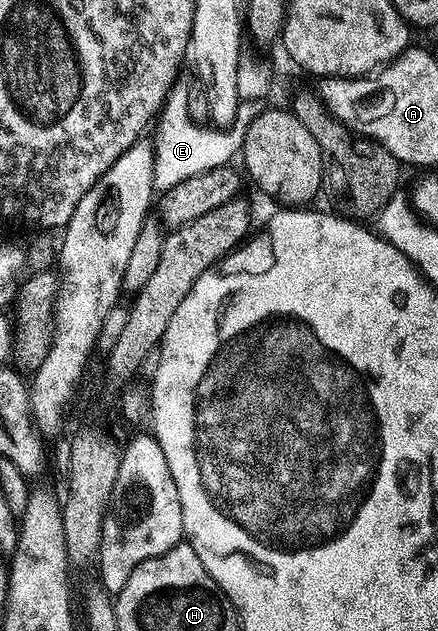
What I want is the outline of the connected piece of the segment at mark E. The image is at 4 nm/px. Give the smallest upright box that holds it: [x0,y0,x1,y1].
[153,82,245,194]

